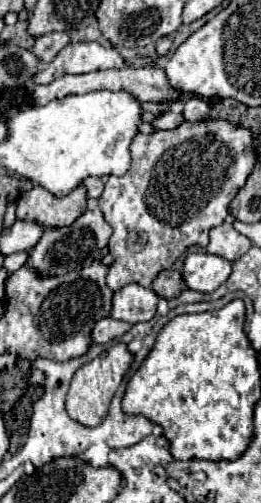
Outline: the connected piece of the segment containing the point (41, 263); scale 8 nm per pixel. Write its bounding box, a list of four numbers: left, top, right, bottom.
[27,199,111,275]

